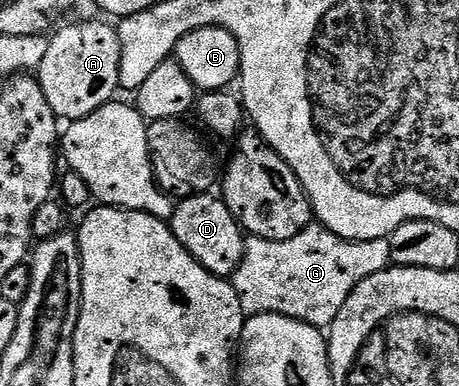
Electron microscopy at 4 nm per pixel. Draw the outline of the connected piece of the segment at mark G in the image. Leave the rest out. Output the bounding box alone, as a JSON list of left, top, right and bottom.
[230,225,391,329]

